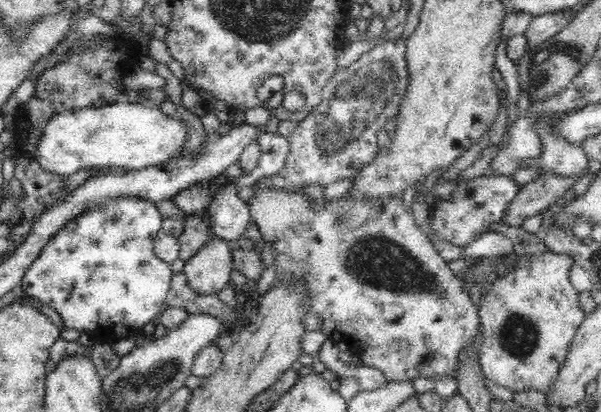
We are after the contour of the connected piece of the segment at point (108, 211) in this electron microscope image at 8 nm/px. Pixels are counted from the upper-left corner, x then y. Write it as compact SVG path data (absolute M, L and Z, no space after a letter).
M134 196L111 198L103 206L87 210L66 222L29 265L21 287L29 296L56 310L67 329L85 332L97 340L104 338L105 343L111 344L124 337L135 337L145 324L157 322L166 306L173 271L171 265L155 254L153 246L155 235L162 229L163 219L156 203Z

